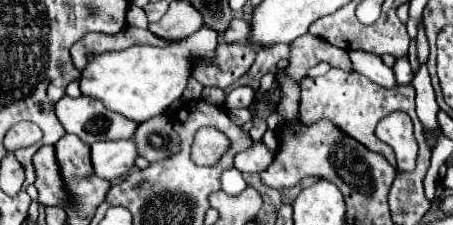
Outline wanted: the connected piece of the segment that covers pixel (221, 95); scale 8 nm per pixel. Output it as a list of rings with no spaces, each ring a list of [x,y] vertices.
[[[204,87],[204,89],[202,89],[201,100],[221,106],[225,101],[225,93],[218,87]]]

